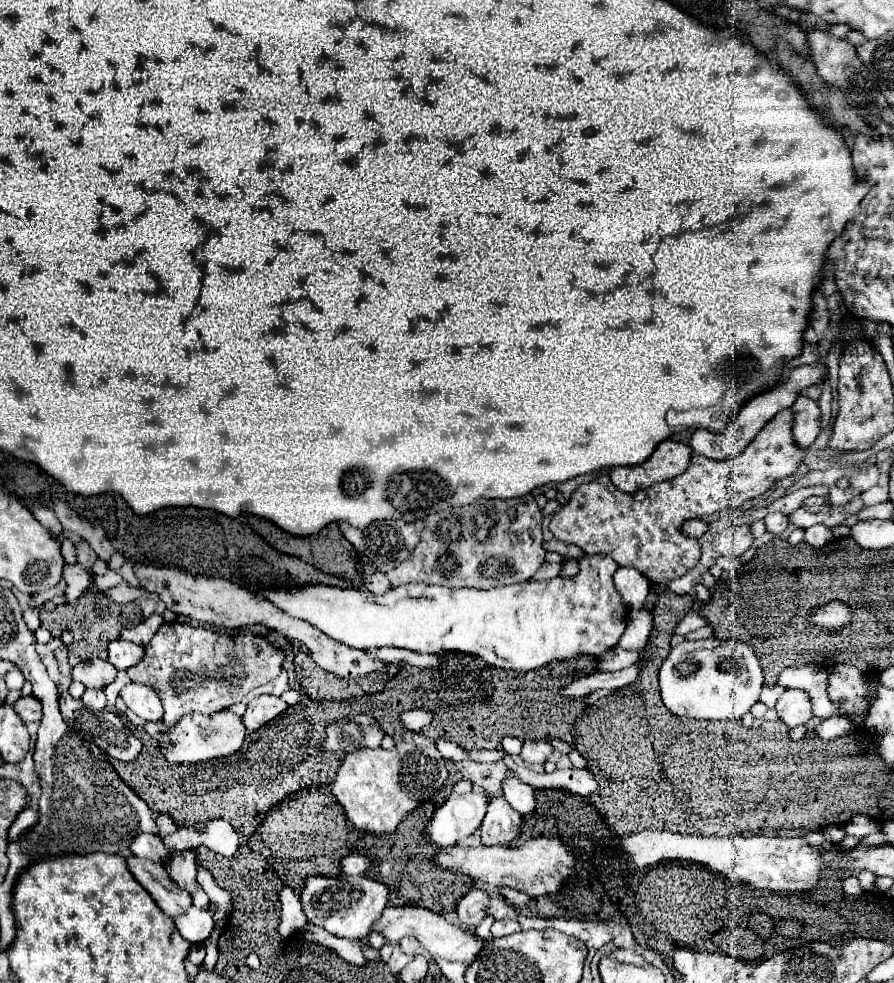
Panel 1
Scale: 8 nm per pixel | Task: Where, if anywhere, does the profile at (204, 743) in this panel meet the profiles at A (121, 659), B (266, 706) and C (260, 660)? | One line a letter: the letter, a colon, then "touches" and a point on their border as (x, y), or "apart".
A: apart
B: touches (243, 723)
C: touches (190, 713)

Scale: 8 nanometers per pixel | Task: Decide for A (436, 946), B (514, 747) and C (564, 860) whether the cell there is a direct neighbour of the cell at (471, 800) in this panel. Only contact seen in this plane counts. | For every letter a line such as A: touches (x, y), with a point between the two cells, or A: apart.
A: apart
B: apart
C: touches (450, 845)

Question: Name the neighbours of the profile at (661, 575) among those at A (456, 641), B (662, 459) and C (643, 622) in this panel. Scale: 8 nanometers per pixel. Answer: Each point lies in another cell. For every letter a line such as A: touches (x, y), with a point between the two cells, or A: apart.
A: touches (606, 554)
B: touches (653, 484)
C: apart

